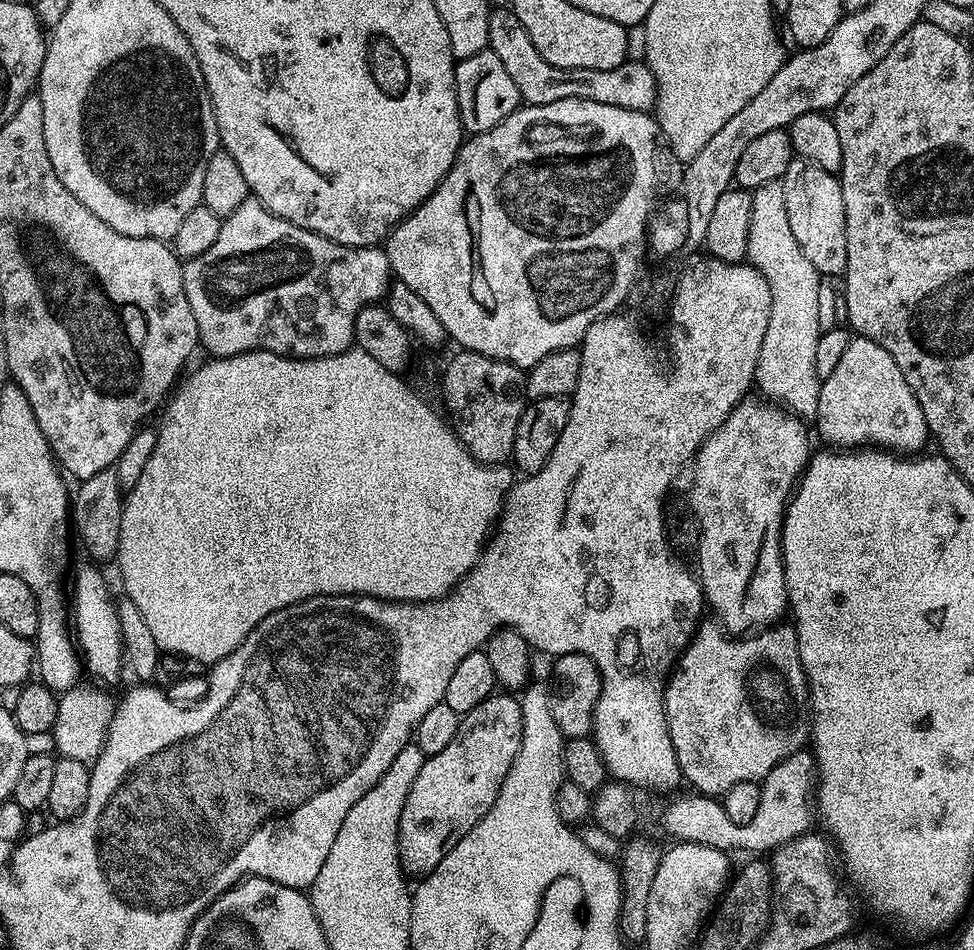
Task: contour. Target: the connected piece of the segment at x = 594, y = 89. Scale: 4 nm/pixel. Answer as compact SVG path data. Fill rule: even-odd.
M507 7L490 11L488 48L498 54L502 66L506 66L525 105L562 102L562 98L582 98L622 106L626 110L648 112L656 102L656 79L647 63L627 59L622 66L614 66L614 70L574 70L550 66L550 62L534 50L530 34L526 34L522 22L518 22Z

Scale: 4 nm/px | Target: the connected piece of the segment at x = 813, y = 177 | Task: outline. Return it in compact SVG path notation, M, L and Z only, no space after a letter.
M793 158L780 183L783 186L783 197L786 198L790 230L803 254L822 276L843 275L846 268L846 224L843 183L839 177L814 166L808 160Z

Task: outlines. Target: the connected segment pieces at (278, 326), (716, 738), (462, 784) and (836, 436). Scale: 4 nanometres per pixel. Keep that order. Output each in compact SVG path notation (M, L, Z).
M255 198L244 200L242 206L238 206L238 210L223 217L214 246L210 246L210 250L198 254L192 260L184 260L182 267L186 302L190 302L190 310L194 310L194 322L198 322L200 344L209 352L207 355L212 358L237 356L247 352L269 352L279 356L289 356L295 360L313 360L323 356L342 354L346 349L353 347L352 332L358 312L368 304L383 301L388 294L388 285L394 280L388 253L383 247L351 248L345 244L339 244L322 234L314 234L302 226L294 226L294 222L286 222L286 218L278 218L273 212L263 208L260 201Z
M708 618L697 627L695 636L684 648L684 653L677 660L675 668L667 677L664 686L664 713L666 714L666 726L670 734L670 742L674 746L674 754L678 760L681 777L693 784L697 793L706 796L723 797L730 786L738 786L738 782L750 782L751 780L763 781L790 754L801 751L810 740L810 701L808 699L808 679L802 670L802 662L798 654L798 642L796 630L791 623L777 622L755 634L744 634L739 638L733 638L715 619Z
M493 694L484 699L474 710L463 713L458 726L458 734L438 754L425 759L422 770L418 770L418 778L414 778L414 786L410 786L410 794L406 794L406 806L402 806L402 818L398 826L400 839L400 866L409 877L423 878L454 850L458 842L478 821L494 806L494 798L498 798L498 790L502 790L502 782L506 782L506 774L510 774L510 766L514 766L514 758L518 758L518 746L522 746L522 710L519 699L512 694Z
M856 336L850 346L846 346L846 351L830 378L822 381L814 423L821 438L828 443L825 445L836 450L860 450L865 446L875 446L877 449L891 450L897 454L916 454L930 440L922 406L918 406L914 390L910 390L906 378L902 378L898 362L894 362L894 358L890 358L890 354L886 354L886 350L878 346L878 342L870 342L865 336Z

